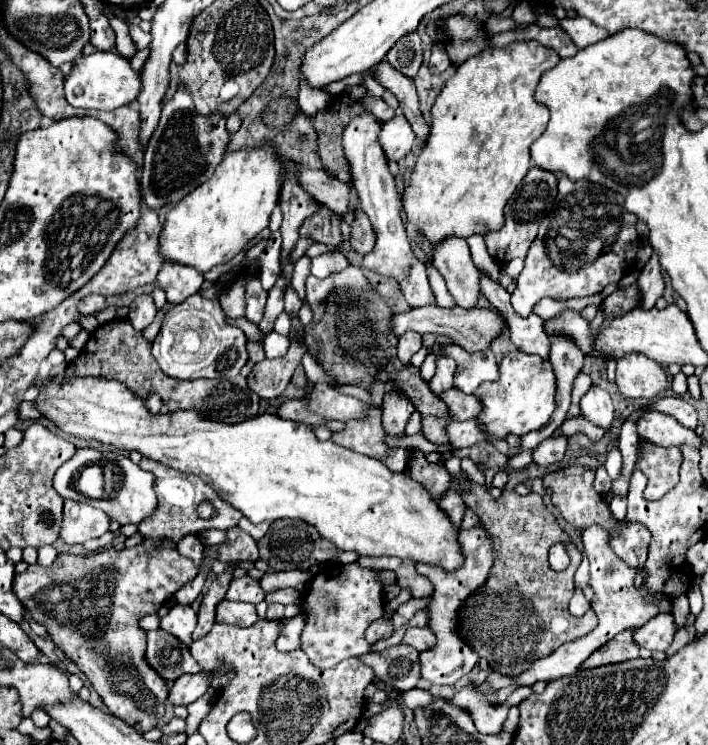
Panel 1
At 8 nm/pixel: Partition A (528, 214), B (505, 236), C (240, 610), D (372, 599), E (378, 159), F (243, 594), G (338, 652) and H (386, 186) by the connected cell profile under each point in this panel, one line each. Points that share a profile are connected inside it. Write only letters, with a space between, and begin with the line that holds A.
A B
C
D G
E H
F

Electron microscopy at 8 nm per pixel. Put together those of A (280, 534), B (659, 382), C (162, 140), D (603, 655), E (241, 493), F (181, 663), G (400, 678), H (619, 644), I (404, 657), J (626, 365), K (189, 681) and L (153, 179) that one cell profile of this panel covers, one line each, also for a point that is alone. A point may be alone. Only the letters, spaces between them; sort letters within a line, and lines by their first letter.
A
B J
C L
D H
E
F
G I
K

